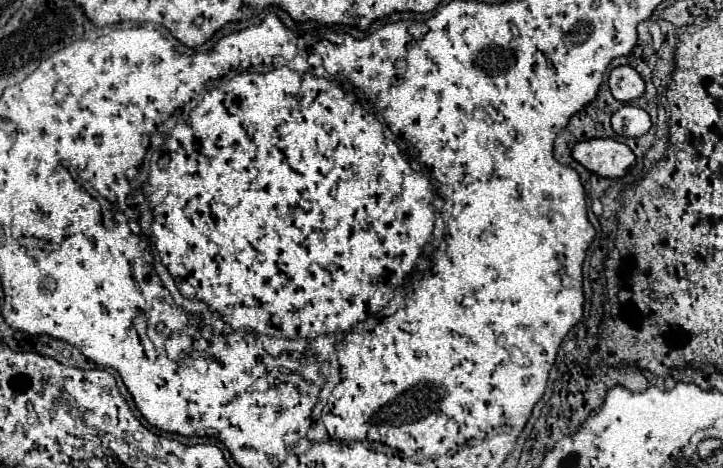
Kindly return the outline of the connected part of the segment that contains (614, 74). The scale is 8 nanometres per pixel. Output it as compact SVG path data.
M618 66L610 72L610 92L620 102L636 100L644 94L644 80L642 76L630 66Z

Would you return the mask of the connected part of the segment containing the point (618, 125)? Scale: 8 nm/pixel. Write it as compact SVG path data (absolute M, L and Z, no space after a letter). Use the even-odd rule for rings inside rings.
M622 106L612 114L612 128L616 134L626 138L638 138L650 130L650 116L646 110L636 106Z

